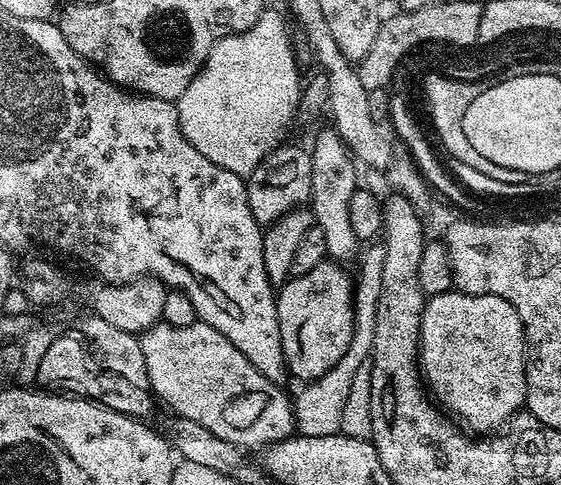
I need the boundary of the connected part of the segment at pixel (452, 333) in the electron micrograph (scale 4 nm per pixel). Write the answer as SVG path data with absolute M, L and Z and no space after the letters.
M454 288L445 294L432 295L421 309L419 369L424 385L438 407L474 435L489 436L500 431L525 406L526 361L525 326L519 320L517 309L499 296L462 294Z

